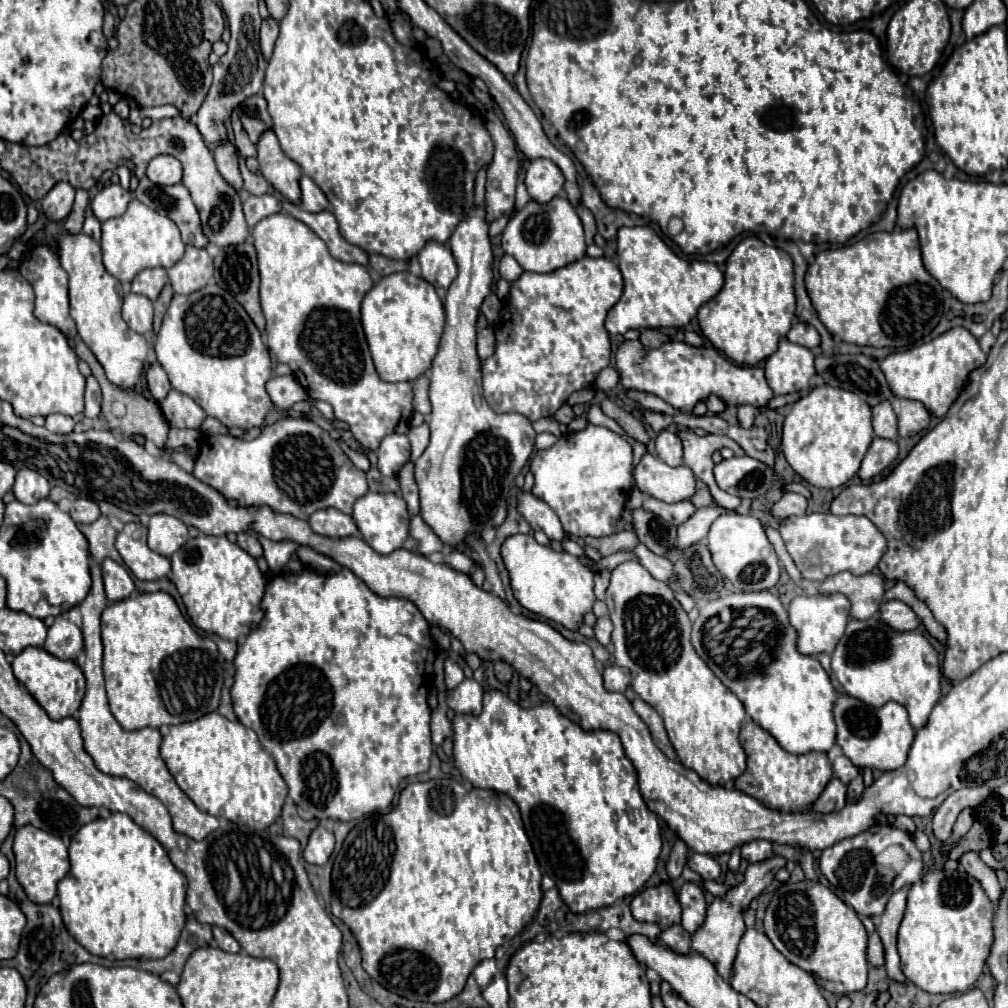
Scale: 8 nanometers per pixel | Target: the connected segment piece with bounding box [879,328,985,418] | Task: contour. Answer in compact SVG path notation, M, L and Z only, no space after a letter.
M953 328L927 344L915 346L905 352L893 352L879 362L895 396L923 402L925 408L937 418L945 416L953 400L957 400L957 392L965 388L969 372L973 372L973 368L981 368L981 364L985 364L985 354L981 352L979 342L965 328Z

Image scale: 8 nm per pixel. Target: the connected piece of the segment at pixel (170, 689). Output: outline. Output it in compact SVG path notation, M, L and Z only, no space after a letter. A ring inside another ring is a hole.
M155 592L155 594L137 594L135 598L127 598L123 602L115 602L109 604L101 616L101 638L103 638L103 674L105 674L105 686L107 686L107 698L109 698L109 706L111 712L115 716L115 720L123 726L123 730L141 730L141 728L159 728L163 724L181 724L181 722L189 722L189 720L197 720L209 712L215 712L219 706L219 698L221 698L221 688L223 688L223 656L217 650L217 644L199 634L189 622L187 618L181 614L177 602L173 600L171 594L167 592Z

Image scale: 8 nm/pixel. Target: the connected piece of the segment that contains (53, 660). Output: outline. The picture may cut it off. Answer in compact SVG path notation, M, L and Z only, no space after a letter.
M25 648L25 652L17 654L13 660L13 674L53 720L73 716L85 696L85 676L81 668L71 660L59 660L43 648Z

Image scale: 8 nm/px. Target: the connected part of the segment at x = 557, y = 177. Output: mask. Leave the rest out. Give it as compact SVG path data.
M547 158L531 160L525 176L525 186L531 200L539 204L547 204L549 200L561 194L563 184L565 184L565 176L551 160Z

